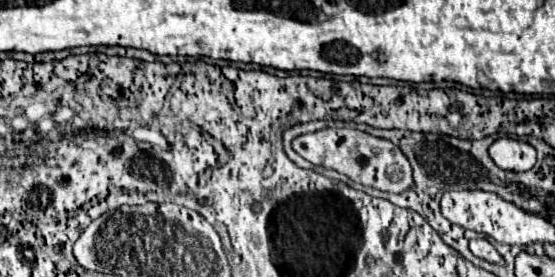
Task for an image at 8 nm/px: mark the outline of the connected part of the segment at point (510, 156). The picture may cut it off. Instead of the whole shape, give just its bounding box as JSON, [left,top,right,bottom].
[490,137,536,171]

